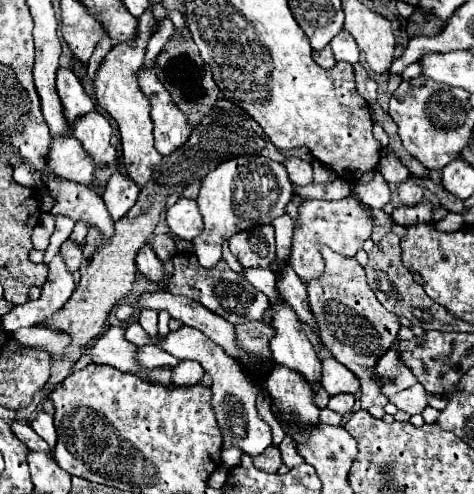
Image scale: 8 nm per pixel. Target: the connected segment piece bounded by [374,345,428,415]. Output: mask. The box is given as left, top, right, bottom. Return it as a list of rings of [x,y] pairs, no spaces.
[[[396,345],[378,359],[374,377],[378,377],[384,395],[400,411],[416,415],[426,409],[428,393],[424,387],[420,387],[420,381],[406,367],[400,367],[400,359],[396,359]]]

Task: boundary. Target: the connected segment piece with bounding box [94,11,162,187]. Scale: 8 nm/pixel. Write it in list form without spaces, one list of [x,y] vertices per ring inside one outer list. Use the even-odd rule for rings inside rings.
[[[146,11],[140,17],[140,39],[136,39],[136,47],[128,47],[128,43],[114,43],[112,51],[104,57],[104,61],[98,67],[96,77],[94,77],[96,103],[104,113],[108,113],[116,121],[120,137],[122,137],[120,139],[122,141],[122,161],[124,161],[124,167],[126,167],[130,179],[134,179],[134,183],[138,183],[138,187],[144,187],[148,183],[156,163],[160,163],[160,159],[162,159],[154,147],[150,101],[140,91],[138,75],[136,75],[138,69],[142,67],[142,61],[146,55],[146,43],[150,39],[148,27],[152,27],[154,21],[156,21],[154,15],[150,11]]]

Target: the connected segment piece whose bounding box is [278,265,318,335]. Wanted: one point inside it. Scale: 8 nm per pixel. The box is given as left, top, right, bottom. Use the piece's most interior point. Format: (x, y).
(294, 291)

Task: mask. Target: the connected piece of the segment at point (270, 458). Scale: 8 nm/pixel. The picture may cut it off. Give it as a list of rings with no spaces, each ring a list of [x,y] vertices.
[[[272,445],[262,455],[256,455],[252,461],[254,461],[256,469],[266,471],[266,473],[276,473],[282,467],[280,451],[278,451],[278,447],[272,447]]]

